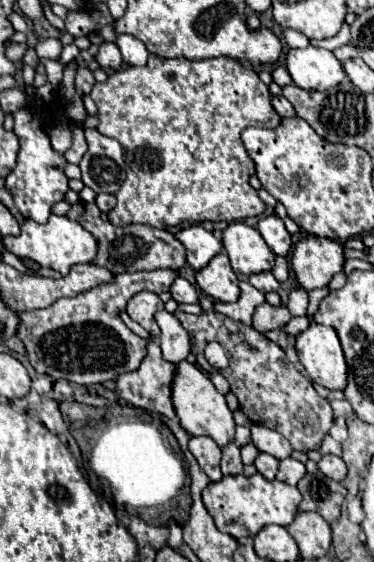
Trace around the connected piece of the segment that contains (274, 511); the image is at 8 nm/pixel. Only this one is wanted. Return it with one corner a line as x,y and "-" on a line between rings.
261,474
247,476
223,476
219,482
211,482
203,492
205,508
213,516
217,528
233,538
255,536
263,526
277,524
289,526
297,514
301,494
295,486
289,486
279,480
265,480

